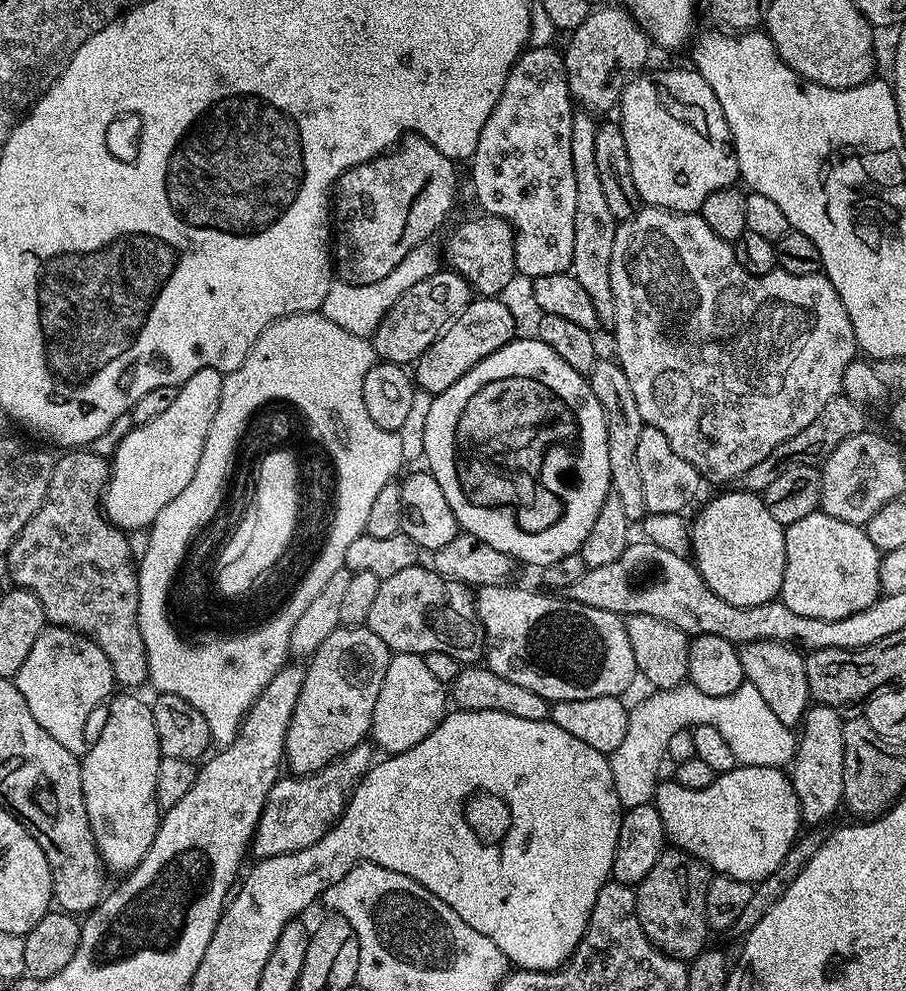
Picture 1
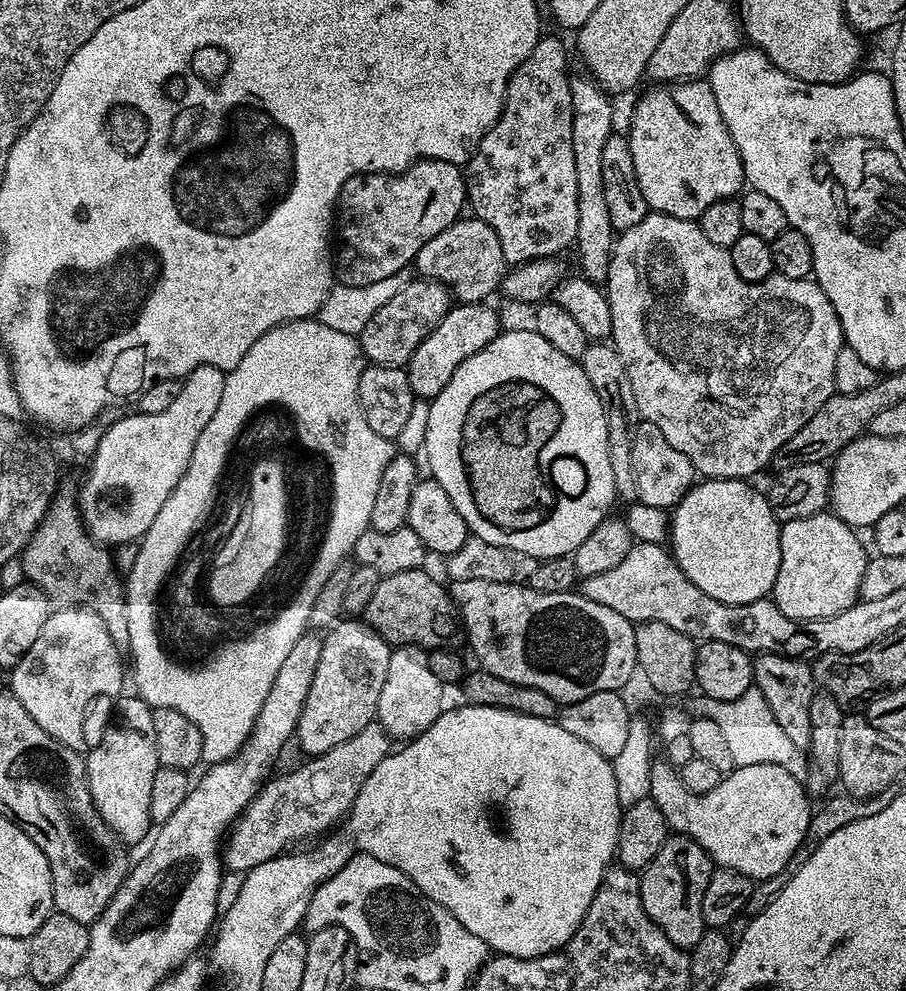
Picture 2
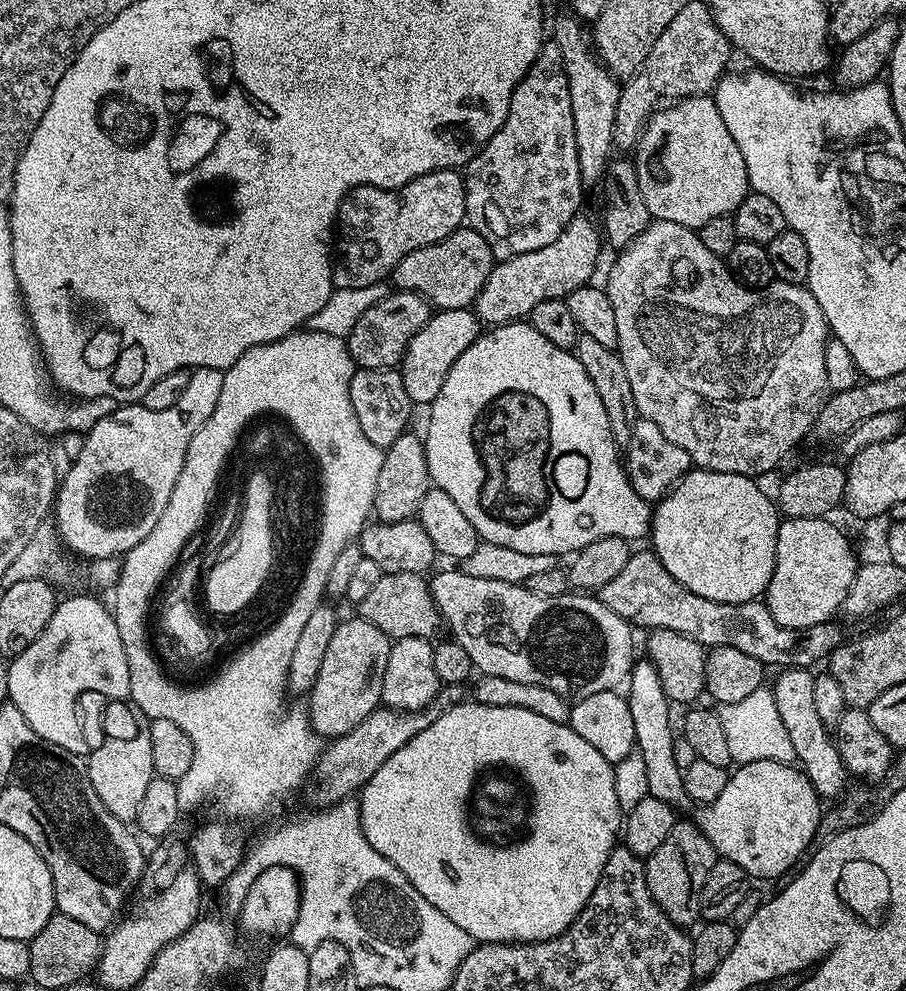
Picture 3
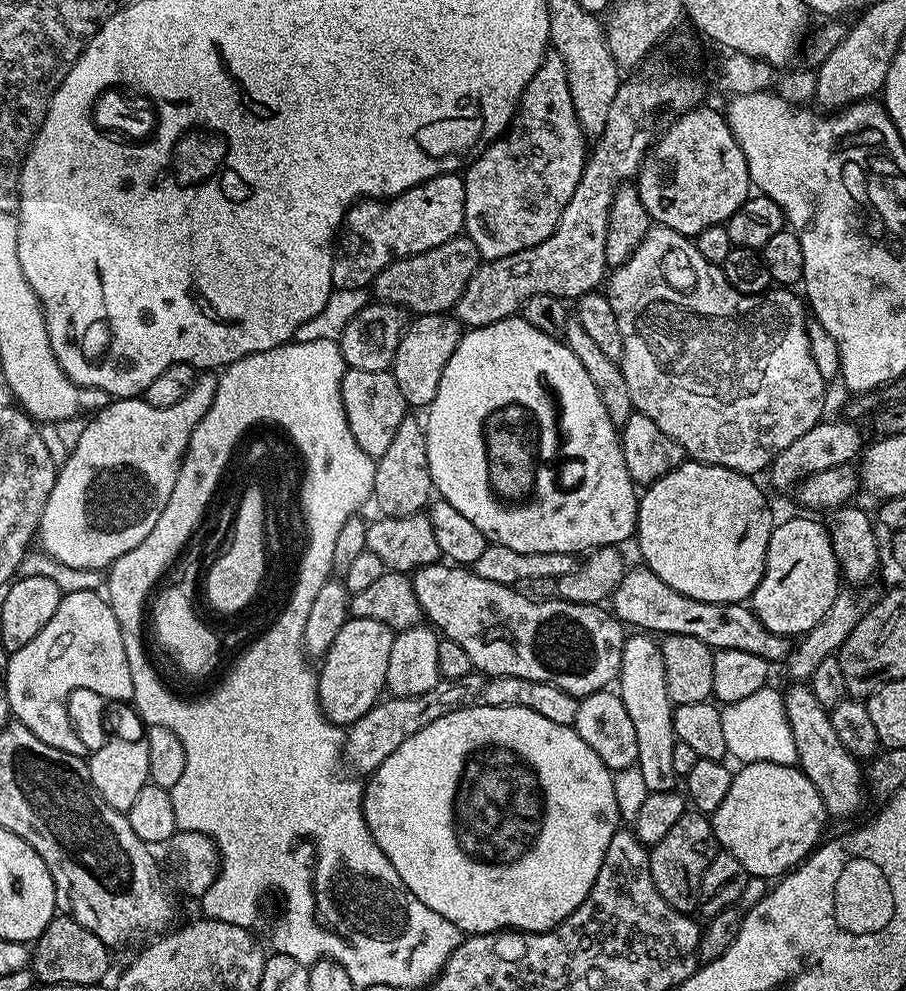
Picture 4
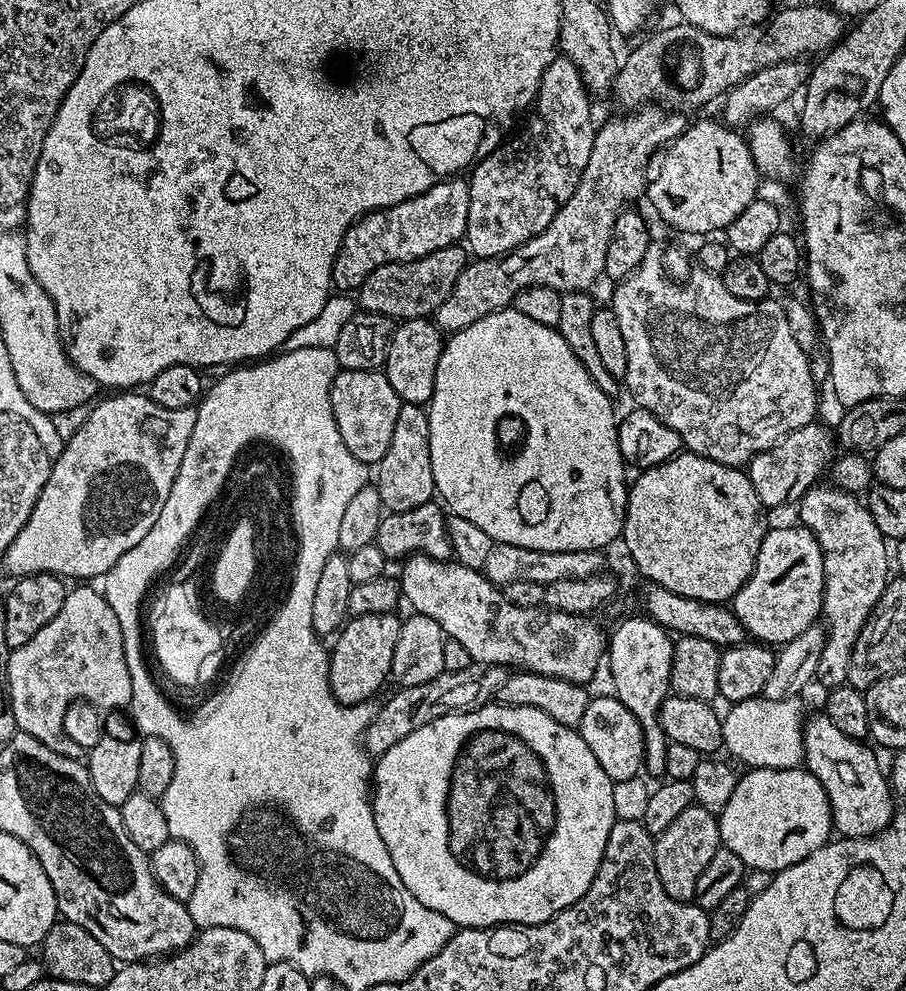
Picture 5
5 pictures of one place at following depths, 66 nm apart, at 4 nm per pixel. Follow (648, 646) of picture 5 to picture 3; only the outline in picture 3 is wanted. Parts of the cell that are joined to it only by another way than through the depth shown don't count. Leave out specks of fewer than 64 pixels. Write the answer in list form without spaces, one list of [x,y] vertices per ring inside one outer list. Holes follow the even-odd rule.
[[[637,659],[632,666],[632,674],[626,681],[626,699],[630,706],[630,718],[634,718],[634,734],[636,746],[642,754],[642,762],[646,762],[646,778],[650,785],[649,796],[662,798],[662,802],[673,806],[685,803],[684,773],[674,762],[674,731],[668,721],[670,701],[662,690],[662,682],[658,678],[658,670],[654,670],[651,660]]]

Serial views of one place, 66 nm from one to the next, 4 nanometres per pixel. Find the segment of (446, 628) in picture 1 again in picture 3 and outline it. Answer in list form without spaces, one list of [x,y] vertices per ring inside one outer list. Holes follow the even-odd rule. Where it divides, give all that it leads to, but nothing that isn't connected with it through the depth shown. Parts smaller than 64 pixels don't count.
[[[385,572],[378,583],[373,586],[370,595],[362,598],[358,605],[359,619],[370,622],[382,630],[392,640],[402,638],[422,638],[432,640],[435,632],[442,628],[440,612],[432,600],[430,584],[421,574],[402,574],[401,572]]]

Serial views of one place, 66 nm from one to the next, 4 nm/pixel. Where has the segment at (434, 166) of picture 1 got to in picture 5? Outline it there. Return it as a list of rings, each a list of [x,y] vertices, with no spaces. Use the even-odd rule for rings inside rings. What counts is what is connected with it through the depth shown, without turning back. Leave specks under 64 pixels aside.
[[[464,178],[441,180],[430,190],[389,208],[368,212],[351,224],[332,267],[332,282],[340,290],[356,290],[378,266],[417,260],[465,239],[470,218],[470,190]]]

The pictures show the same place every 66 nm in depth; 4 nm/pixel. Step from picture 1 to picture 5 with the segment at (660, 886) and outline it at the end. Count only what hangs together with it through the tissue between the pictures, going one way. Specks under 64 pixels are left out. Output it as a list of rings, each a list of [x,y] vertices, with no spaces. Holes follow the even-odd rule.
[[[693,803],[660,836],[655,837],[654,866],[658,874],[658,882],[662,882],[662,890],[675,900],[695,901],[698,874],[706,870],[710,858],[722,847],[720,842],[720,821],[717,813],[706,810],[701,804]]]

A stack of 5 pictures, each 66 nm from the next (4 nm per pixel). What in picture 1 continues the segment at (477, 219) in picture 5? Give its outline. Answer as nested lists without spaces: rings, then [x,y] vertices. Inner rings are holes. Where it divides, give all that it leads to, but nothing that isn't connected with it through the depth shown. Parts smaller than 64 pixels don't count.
[[[556,46],[547,48],[531,48],[520,53],[514,62],[510,74],[506,78],[506,86],[502,86],[502,94],[490,110],[490,118],[486,118],[486,126],[482,126],[482,134],[478,138],[478,146],[470,161],[472,167],[472,192],[481,204],[483,211],[490,216],[497,216],[506,221],[512,228],[514,237],[514,254],[516,255],[516,271],[522,277],[535,278],[546,274],[568,272],[574,258],[574,206],[578,202],[578,186],[574,186],[574,162],[570,162],[570,126],[574,115],[574,101],[568,89],[568,75],[564,69],[563,51]]]

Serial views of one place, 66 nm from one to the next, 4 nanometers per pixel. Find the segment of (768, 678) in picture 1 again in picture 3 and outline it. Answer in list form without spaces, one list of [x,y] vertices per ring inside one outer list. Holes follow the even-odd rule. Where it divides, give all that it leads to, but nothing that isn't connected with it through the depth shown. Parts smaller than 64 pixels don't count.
[[[786,668],[775,675],[776,681],[771,681],[770,687],[774,702],[778,702],[778,714],[782,717],[782,726],[786,726],[790,746],[794,746],[795,763],[808,775],[809,782],[821,798],[839,797],[845,791],[844,783],[849,783],[850,777],[840,757],[840,749],[830,735],[829,725],[818,718],[818,710],[814,707],[816,676],[807,668]]]

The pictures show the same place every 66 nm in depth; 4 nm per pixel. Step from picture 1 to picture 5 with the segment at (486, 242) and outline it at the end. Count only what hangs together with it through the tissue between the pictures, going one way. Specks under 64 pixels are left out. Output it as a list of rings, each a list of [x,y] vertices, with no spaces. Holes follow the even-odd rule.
[[[451,244],[417,260],[378,266],[359,286],[359,307],[365,312],[382,314],[393,322],[431,317],[446,302],[450,290],[454,290],[454,282],[458,282],[458,274],[462,274],[469,262],[469,253],[460,244]]]

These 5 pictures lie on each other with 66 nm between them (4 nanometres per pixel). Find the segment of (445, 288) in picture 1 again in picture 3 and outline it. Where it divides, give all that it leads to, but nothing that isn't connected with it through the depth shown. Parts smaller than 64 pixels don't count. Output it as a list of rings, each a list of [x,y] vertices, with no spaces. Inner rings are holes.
[[[403,290],[389,291],[375,306],[366,310],[358,322],[354,322],[354,330],[346,337],[346,343],[352,361],[357,368],[396,368],[404,356],[406,346],[422,326],[432,317],[433,309],[427,300],[416,292]]]

